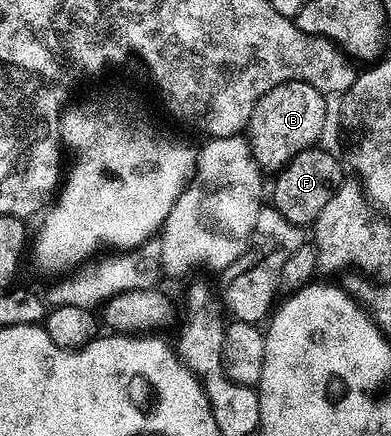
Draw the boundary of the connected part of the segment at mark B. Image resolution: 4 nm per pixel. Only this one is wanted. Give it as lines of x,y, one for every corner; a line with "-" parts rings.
285,82
268,92
264,92
264,96
260,96
260,100
255,102
250,121
244,127
250,152
258,165
258,169
263,172
269,172
269,170
277,172
282,167
287,166
297,154
311,149
317,143
314,141
321,136
322,129
326,126
326,102
328,102
327,95
312,88
312,84
304,84
303,82

